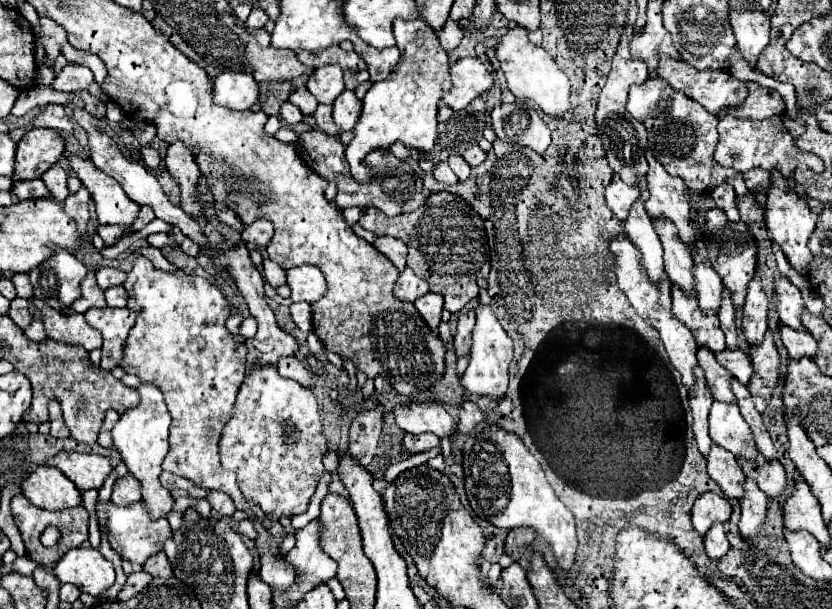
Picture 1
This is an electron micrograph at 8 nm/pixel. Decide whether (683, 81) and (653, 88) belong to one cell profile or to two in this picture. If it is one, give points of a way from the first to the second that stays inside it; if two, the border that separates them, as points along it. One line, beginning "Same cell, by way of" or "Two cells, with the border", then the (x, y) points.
Two cells, with the border (658, 76), (666, 81), (668, 85), (671, 85), (672, 89), (681, 91), (690, 99), (700, 103), (712, 115), (718, 116)

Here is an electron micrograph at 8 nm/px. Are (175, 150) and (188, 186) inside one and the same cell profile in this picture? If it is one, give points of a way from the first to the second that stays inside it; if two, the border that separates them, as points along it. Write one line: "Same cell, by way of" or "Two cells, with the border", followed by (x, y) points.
Same cell, by way of (186, 183)

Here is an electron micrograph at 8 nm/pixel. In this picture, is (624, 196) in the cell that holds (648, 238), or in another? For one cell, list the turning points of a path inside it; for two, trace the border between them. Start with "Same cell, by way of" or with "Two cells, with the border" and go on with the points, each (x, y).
Two cells, with the border (623, 222), (626, 221), (626, 219), (628, 218), (632, 205), (640, 196), (640, 190), (637, 190), (635, 186)

